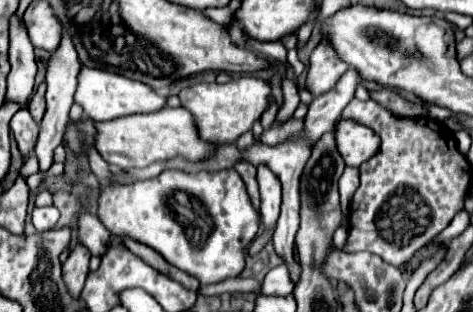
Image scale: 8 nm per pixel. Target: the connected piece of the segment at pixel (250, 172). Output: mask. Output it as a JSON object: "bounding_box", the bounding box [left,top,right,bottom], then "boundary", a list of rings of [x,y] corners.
{"bounding_box":[236,162,260,214],"boundary":[[[238,162],[236,164],[236,170],[240,172],[246,188],[248,188],[248,194],[250,194],[250,200],[252,200],[252,206],[256,208],[256,212],[260,214],[260,194],[258,194],[258,182],[256,182],[256,168],[252,164],[246,164],[246,162]]]}

